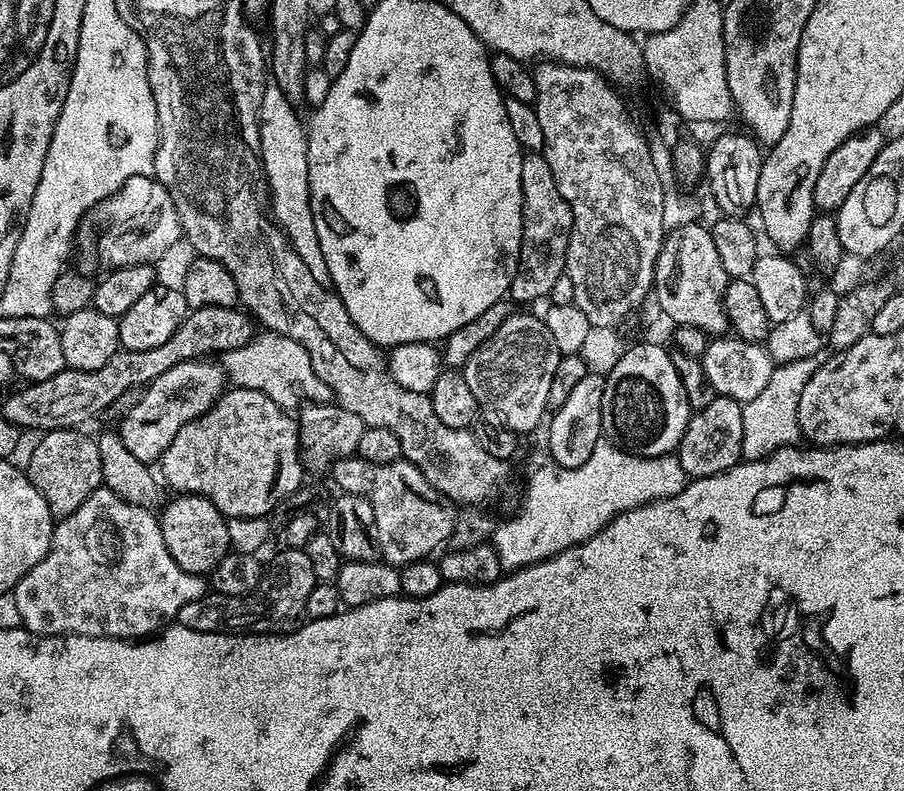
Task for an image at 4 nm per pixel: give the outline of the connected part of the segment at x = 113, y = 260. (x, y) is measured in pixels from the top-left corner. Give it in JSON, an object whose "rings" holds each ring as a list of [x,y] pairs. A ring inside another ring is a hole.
{"rings":[[[155,175],[130,178],[113,196],[104,201],[102,211],[104,211],[104,220],[108,225],[105,226],[104,237],[100,240],[100,260],[108,264],[104,266],[109,269],[135,264],[155,265],[156,260],[162,258],[163,252],[170,246],[174,246],[174,242],[182,239],[184,234],[182,222],[178,218],[178,210],[166,186],[162,186]]]}

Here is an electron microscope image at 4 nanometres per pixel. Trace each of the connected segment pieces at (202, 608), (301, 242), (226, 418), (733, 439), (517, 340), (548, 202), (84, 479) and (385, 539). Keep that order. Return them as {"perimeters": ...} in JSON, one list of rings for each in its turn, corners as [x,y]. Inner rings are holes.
{"perimeters":[[[[285,547],[272,560],[272,565],[267,565],[260,585],[251,596],[222,596],[219,594],[206,594],[202,598],[194,598],[187,606],[178,610],[175,623],[186,626],[190,630],[199,632],[227,632],[229,634],[283,634],[295,632],[306,620],[306,602],[310,599],[310,590],[314,590],[317,578],[314,566],[310,566],[310,558],[304,553],[303,548]]],[[[275,82],[265,83],[260,107],[260,161],[264,164],[264,177],[268,180],[268,194],[270,197],[270,212],[280,229],[288,237],[298,258],[306,262],[306,270],[318,278],[322,285],[331,285],[330,266],[326,266],[326,257],[322,255],[322,246],[318,246],[318,230],[314,226],[314,214],[310,206],[310,162],[308,161],[308,129],[305,121],[300,120],[297,105],[291,104],[286,94]]],[[[229,387],[221,396],[218,403],[206,414],[190,421],[178,434],[174,434],[174,442],[165,450],[158,461],[159,475],[164,475],[163,483],[173,489],[176,494],[189,496],[206,496],[214,507],[225,518],[233,516],[264,516],[264,508],[268,507],[269,489],[274,481],[274,474],[278,474],[278,450],[285,450],[284,488],[289,492],[301,487],[305,469],[299,456],[300,429],[297,421],[292,420],[287,411],[276,405],[266,394],[249,388]]],[[[717,396],[706,410],[692,412],[688,417],[688,425],[680,439],[678,455],[682,462],[682,470],[686,470],[689,478],[717,476],[727,469],[733,468],[741,461],[743,450],[743,405],[739,401]]],[[[511,314],[488,341],[474,350],[462,371],[478,403],[502,414],[513,432],[525,434],[534,431],[540,419],[541,424],[545,419],[546,398],[550,398],[550,382],[554,382],[554,370],[558,370],[561,355],[539,315]]],[[[542,154],[525,155],[522,162],[522,214],[520,266],[508,288],[508,296],[520,304],[532,304],[543,296],[551,297],[554,282],[566,275],[566,254],[574,226],[572,208],[562,198],[562,190],[558,190],[558,182],[554,182],[554,174]]],[[[56,428],[43,433],[28,456],[27,478],[38,494],[46,498],[46,506],[54,518],[74,514],[74,510],[78,510],[78,506],[82,506],[82,502],[86,502],[86,498],[90,498],[90,494],[94,494],[94,490],[104,482],[102,458],[95,439],[82,433],[70,428]]],[[[355,454],[336,461],[330,477],[341,493],[361,496],[374,509],[374,522],[378,526],[378,542],[383,563],[403,566],[410,562],[427,560],[435,548],[443,549],[451,541],[452,527],[457,509],[451,500],[442,499],[434,485],[403,458],[394,462],[366,462]]]]}

